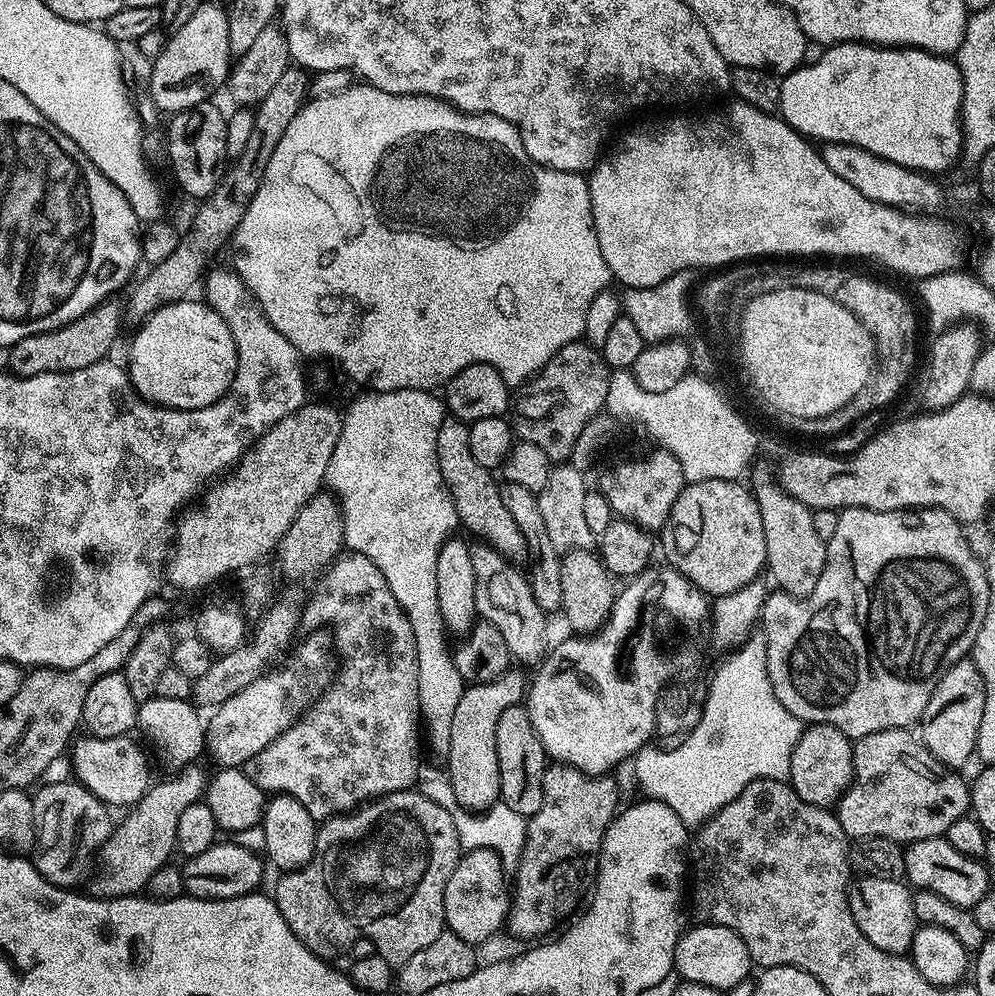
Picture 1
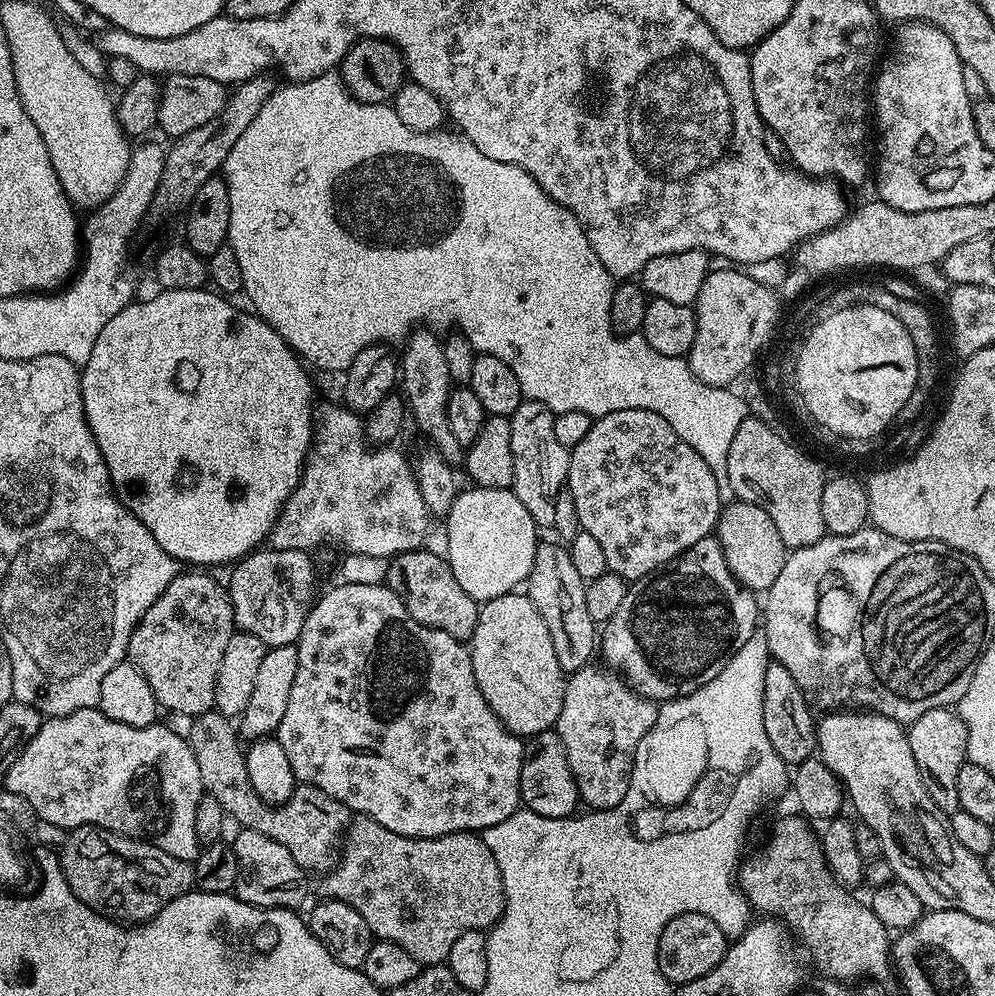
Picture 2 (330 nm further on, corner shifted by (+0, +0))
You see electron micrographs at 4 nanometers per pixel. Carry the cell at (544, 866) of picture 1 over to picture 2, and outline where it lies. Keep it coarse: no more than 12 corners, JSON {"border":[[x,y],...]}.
{"border":[[623,675],[567,677],[554,731],[580,799],[626,798],[660,713]]}

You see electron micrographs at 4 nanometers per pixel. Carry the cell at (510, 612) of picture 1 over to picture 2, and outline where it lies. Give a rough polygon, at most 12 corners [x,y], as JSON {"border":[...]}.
{"border":[[416,330],[399,361],[407,411],[456,466],[454,390],[440,338]]}

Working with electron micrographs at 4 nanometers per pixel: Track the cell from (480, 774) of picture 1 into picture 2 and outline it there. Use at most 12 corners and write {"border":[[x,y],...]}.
{"border":[[516,590],[481,603],[478,690],[505,728],[555,729],[566,674]]}

